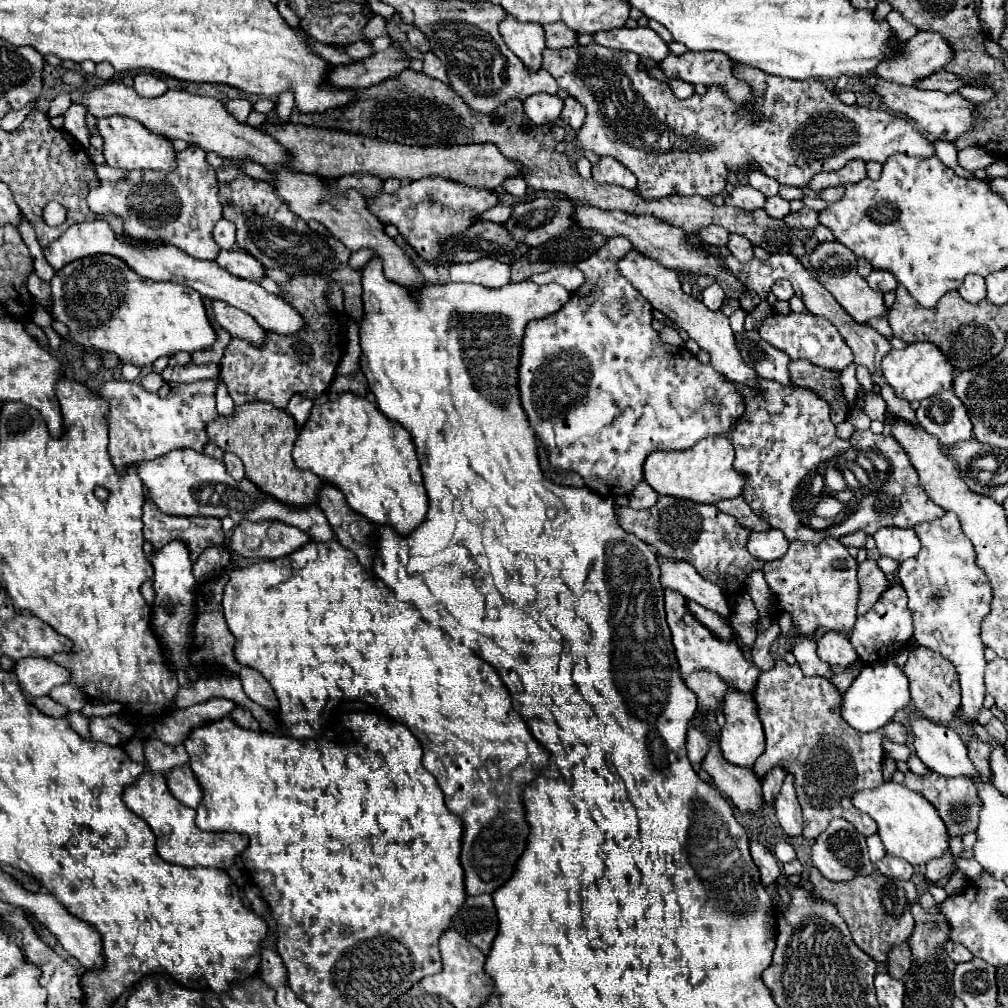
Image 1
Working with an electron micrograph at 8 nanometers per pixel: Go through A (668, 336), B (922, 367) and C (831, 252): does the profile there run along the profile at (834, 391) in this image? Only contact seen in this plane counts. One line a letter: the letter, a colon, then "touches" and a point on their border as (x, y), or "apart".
A: apart
B: apart
C: apart

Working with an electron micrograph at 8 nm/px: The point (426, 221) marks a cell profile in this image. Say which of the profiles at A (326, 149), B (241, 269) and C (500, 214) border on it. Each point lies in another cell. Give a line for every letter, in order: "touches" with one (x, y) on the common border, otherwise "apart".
A: touches (455, 181)
B: apart
C: touches (487, 209)

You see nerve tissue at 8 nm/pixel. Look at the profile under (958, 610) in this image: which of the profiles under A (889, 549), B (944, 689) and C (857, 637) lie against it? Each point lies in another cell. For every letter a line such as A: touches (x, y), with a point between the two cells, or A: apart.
A: touches (920, 546)
B: touches (949, 661)
C: touches (909, 607)

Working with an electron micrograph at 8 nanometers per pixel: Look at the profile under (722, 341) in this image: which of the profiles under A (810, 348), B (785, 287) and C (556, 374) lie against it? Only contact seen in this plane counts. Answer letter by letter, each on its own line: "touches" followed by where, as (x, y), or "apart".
A: apart
B: apart
C: touches (631, 282)

